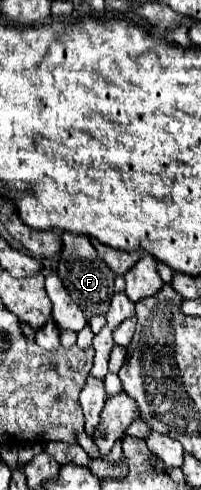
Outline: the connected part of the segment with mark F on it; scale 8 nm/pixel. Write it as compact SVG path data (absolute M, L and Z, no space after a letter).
M68 231L62 233L62 251L60 251L60 263L58 263L58 275L68 289L70 297L80 305L84 315L90 319L94 315L104 315L108 311L110 299L114 295L114 277L112 271L108 271L108 265L100 261L96 255L94 245L86 235L72 235Z

